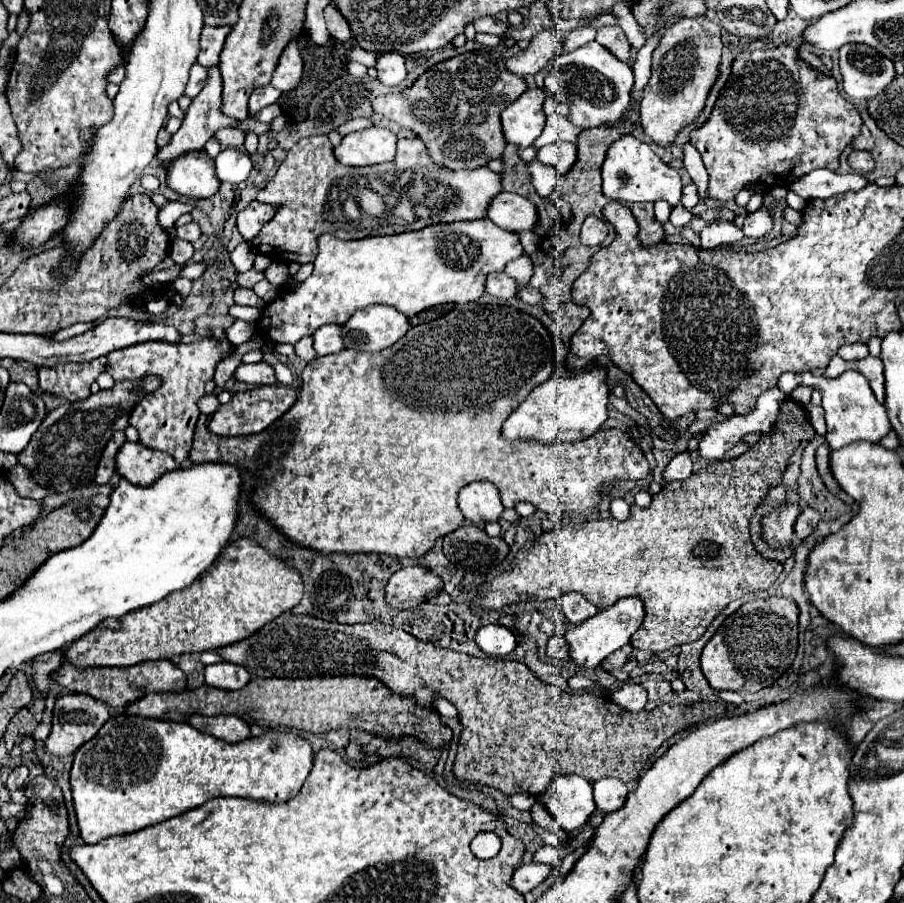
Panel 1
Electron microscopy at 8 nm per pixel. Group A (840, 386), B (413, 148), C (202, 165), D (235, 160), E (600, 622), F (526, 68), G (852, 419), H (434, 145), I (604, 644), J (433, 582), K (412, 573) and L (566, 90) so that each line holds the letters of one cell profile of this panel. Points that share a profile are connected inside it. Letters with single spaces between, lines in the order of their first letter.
A G
B
C
D
E I
F
H
J K
L

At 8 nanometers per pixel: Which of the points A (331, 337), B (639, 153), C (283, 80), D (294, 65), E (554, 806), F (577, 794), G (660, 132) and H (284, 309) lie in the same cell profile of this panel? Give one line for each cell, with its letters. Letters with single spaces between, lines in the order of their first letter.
A
B
C D
E F
G
H

